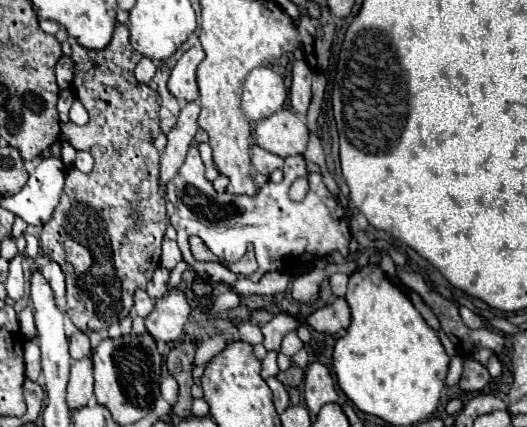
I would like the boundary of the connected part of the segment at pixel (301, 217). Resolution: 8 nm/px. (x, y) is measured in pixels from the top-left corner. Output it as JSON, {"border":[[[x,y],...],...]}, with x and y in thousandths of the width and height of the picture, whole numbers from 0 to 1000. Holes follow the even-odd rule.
{"border":[[[370,340],[359,349],[351,382],[340,391],[336,410],[317,433],[317,466],[332,480],[332,494],[340,508],[378,515],[368,520],[368,536],[362,536],[366,546],[340,527],[336,553],[336,571],[347,607],[362,621],[362,630],[378,649],[389,649],[400,663],[423,663],[438,672],[454,649],[435,635],[435,621],[454,611],[465,597],[469,569],[480,569],[482,590],[488,593],[488,616],[491,616],[491,630],[484,635],[484,644],[472,644],[476,658],[491,658],[507,635],[556,635],[567,621],[583,621],[602,602],[624,597],[628,588],[643,588],[658,611],[674,611],[685,602],[689,583],[677,583],[670,593],[662,588],[666,546],[662,546],[662,518],[651,485],[613,433],[613,419],[605,405],[584,405],[579,379],[573,363],[541,370],[537,424],[531,429],[507,424],[484,461],[416,457],[385,410],[389,391],[378,368],[378,349]],[[567,415],[584,419],[586,447],[575,475],[556,475],[548,466],[548,443]],[[364,548],[378,550],[397,578],[397,588],[419,607],[419,616],[370,611],[359,576],[359,555]]]}

